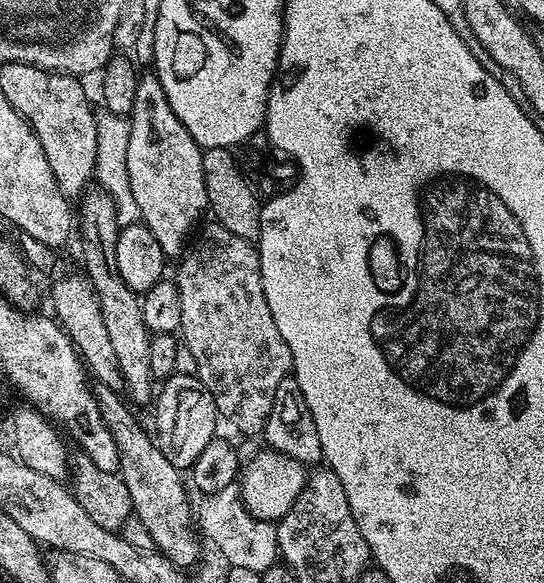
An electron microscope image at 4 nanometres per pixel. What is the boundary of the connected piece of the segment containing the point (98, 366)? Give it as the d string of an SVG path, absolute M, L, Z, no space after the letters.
M83 275L76 278L60 278L52 288L52 304L56 310L55 317L66 331L71 345L83 360L83 363L96 375L96 380L109 393L120 394L125 391L126 383L122 370L118 366L118 358L109 336L106 335L106 325L102 323L102 310L96 292Z

